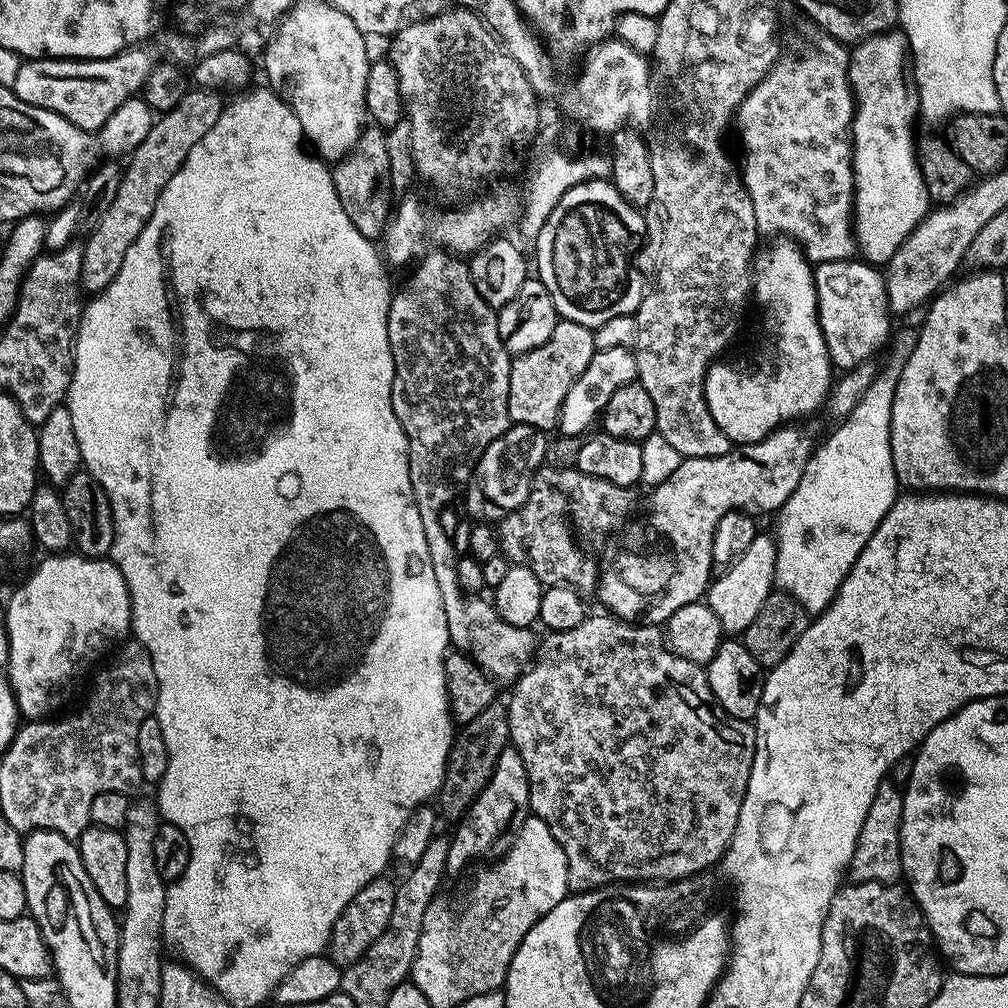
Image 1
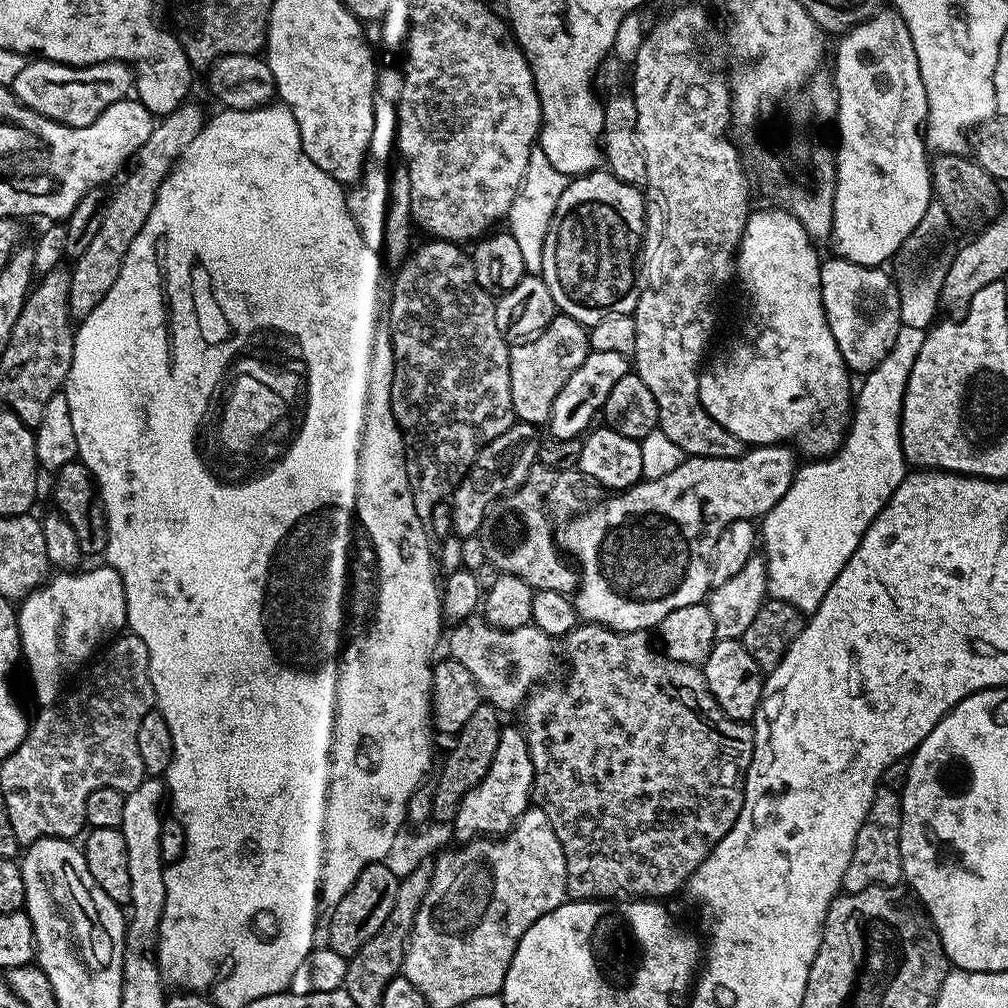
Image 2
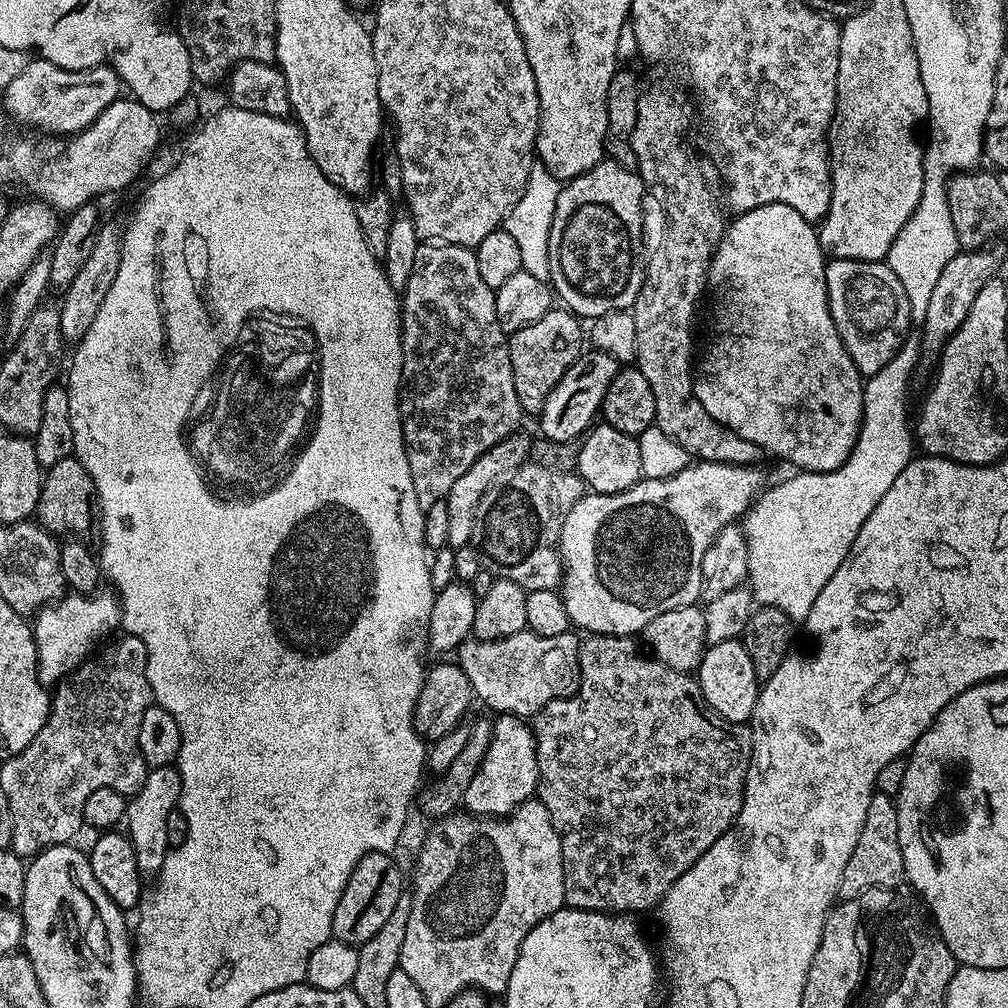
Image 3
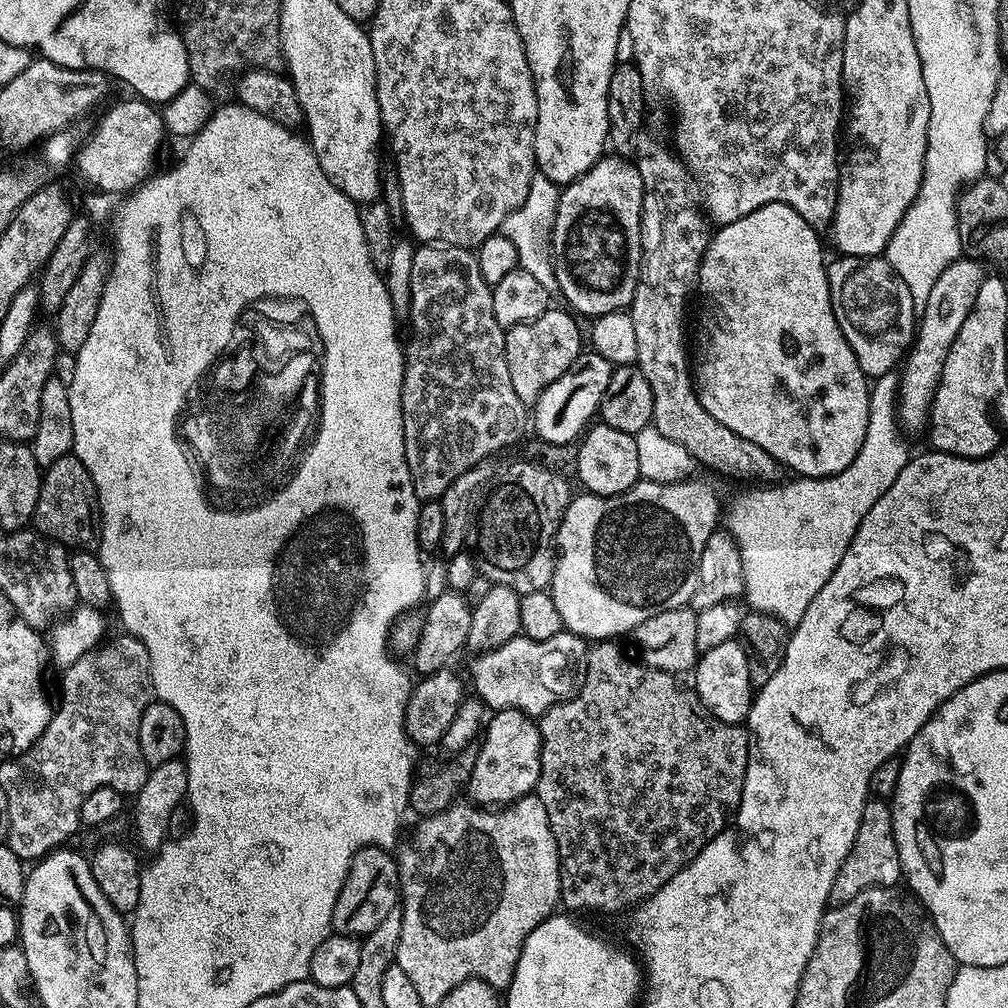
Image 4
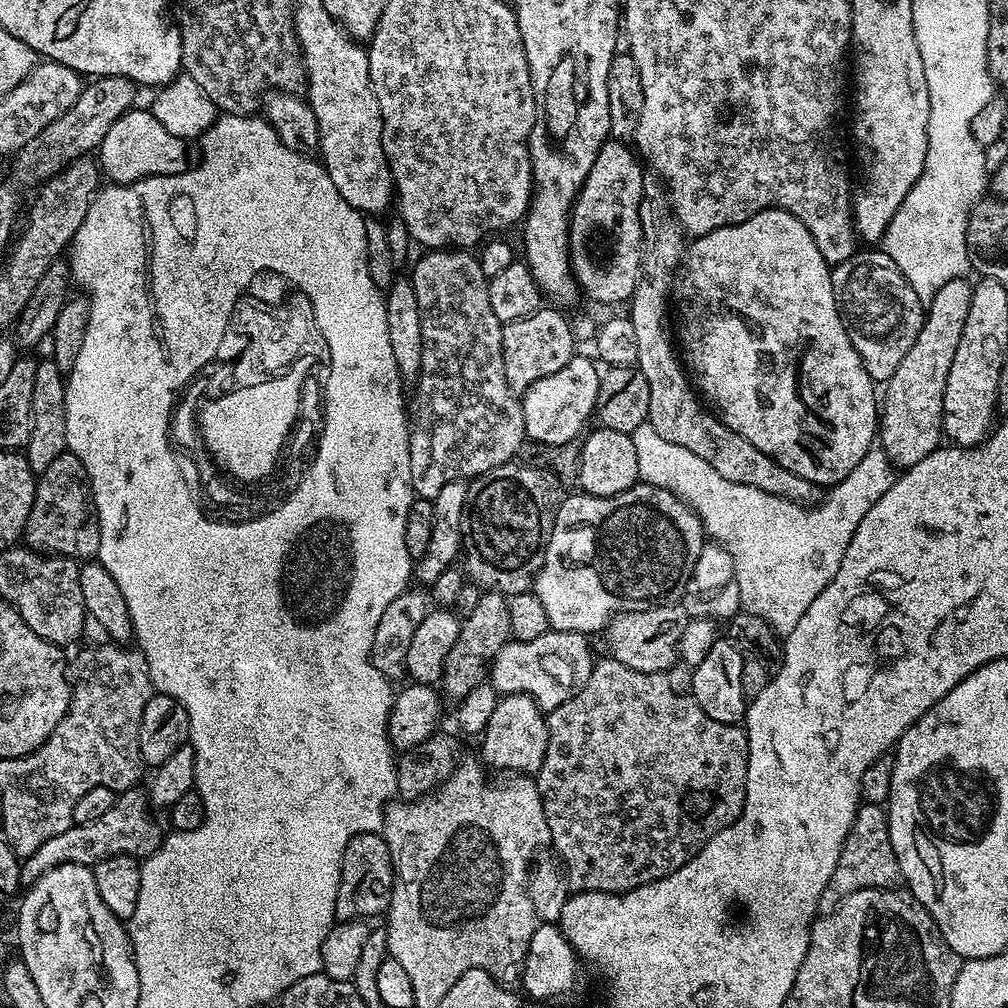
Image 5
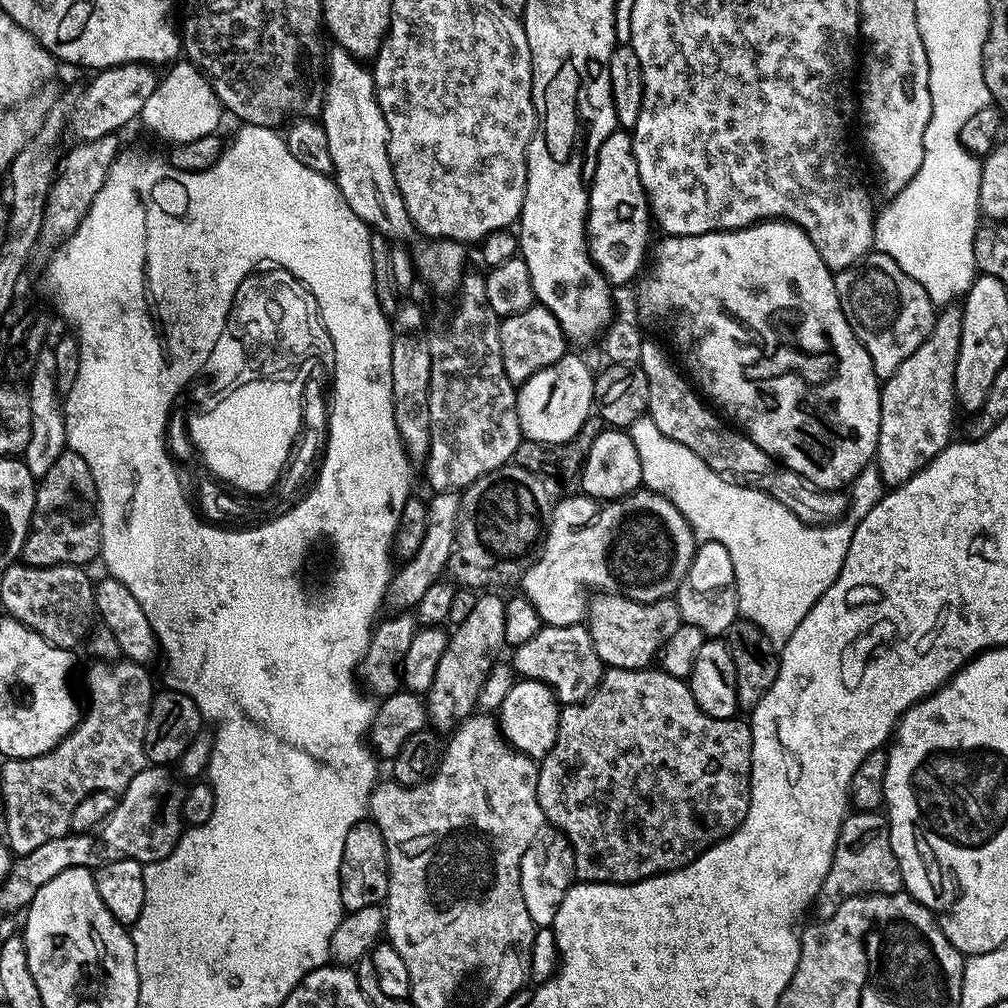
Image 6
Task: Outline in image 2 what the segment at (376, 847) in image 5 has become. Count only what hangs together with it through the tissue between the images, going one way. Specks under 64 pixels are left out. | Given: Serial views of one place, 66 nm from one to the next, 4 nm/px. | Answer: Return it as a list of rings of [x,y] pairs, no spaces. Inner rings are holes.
[[[383,862],[366,866],[362,874],[358,874],[354,886],[346,890],[342,902],[338,902],[338,906],[331,909],[329,916],[332,917],[329,920],[327,917],[327,947],[349,958],[358,950],[362,950],[362,946],[366,946],[366,942],[370,942],[370,938],[374,938],[374,934],[382,930],[382,922],[390,918],[390,910],[394,907],[394,897],[398,895],[399,885],[400,878],[395,877],[393,871]]]

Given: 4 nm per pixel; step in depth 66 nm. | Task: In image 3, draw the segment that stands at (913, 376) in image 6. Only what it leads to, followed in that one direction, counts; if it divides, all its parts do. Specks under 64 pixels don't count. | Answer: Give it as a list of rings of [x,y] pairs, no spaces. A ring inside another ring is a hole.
[[[960,250],[954,258],[950,258],[950,262],[946,262],[938,283],[934,285],[930,307],[926,310],[926,318],[922,325],[922,348],[925,353],[936,354],[943,349],[948,338],[960,329],[962,322],[966,322],[966,314],[970,314],[970,306],[974,306],[978,290],[982,290],[982,286],[986,286],[997,275],[996,256],[988,251],[992,250]]]

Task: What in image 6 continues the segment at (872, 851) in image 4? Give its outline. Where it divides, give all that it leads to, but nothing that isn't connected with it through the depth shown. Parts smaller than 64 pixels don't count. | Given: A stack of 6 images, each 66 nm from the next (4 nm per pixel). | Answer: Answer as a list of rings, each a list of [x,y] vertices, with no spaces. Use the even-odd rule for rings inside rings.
[[[853,811],[851,814],[845,816],[844,825],[842,830],[838,834],[838,842],[836,843],[836,849],[834,850],[834,858],[830,862],[830,874],[826,874],[826,882],[822,882],[822,890],[816,896],[814,901],[814,912],[817,912],[817,917],[827,918],[832,916],[838,910],[838,906],[842,906],[842,902],[846,902],[850,898],[855,896],[892,896],[895,892],[901,891],[904,886],[904,879],[900,873],[900,867],[898,866],[898,858],[894,858],[894,850],[890,846],[890,838],[888,837],[888,818],[887,815],[881,814],[879,811]]]

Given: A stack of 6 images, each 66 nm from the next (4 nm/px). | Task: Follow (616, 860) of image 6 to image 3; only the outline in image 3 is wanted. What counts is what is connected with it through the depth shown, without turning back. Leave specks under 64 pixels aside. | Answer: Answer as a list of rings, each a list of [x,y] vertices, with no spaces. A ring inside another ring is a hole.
[[[592,634],[580,645],[580,686],[575,693],[563,700],[552,700],[541,708],[531,721],[532,735],[536,738],[538,778],[535,795],[546,806],[554,830],[558,830],[562,862],[564,863],[564,902],[569,908],[581,908],[587,912],[637,914],[643,908],[655,909],[670,886],[718,842],[727,828],[736,822],[736,816],[744,805],[744,783],[752,757],[752,729],[748,724],[735,724],[723,720],[706,702],[699,679],[687,672],[675,672],[655,658],[643,656],[636,649],[631,636],[601,636]]]

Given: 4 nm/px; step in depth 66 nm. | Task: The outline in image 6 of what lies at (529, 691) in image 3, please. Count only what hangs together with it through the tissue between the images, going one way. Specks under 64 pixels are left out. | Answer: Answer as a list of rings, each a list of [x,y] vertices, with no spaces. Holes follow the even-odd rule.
[[[583,623],[570,626],[544,626],[530,642],[518,646],[511,653],[510,663],[515,668],[515,675],[525,680],[540,680],[548,685],[556,694],[557,700],[564,704],[582,704],[588,699],[597,684],[603,678],[606,666],[595,654],[576,656],[568,664],[568,636],[585,635],[586,628]]]

